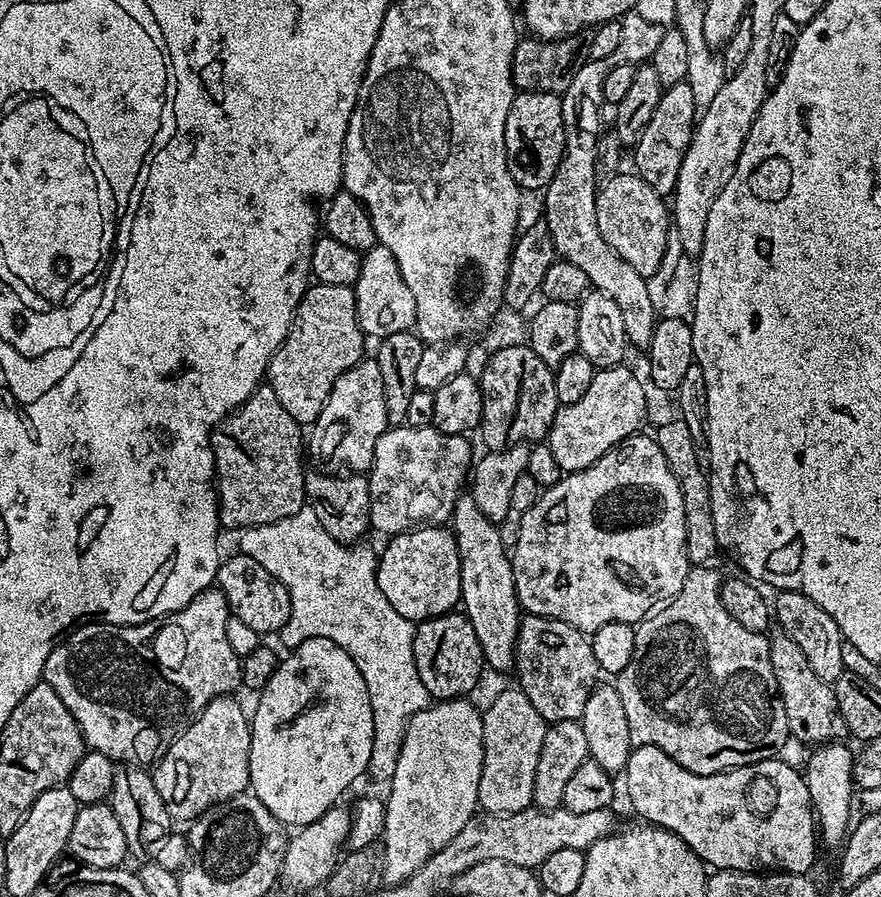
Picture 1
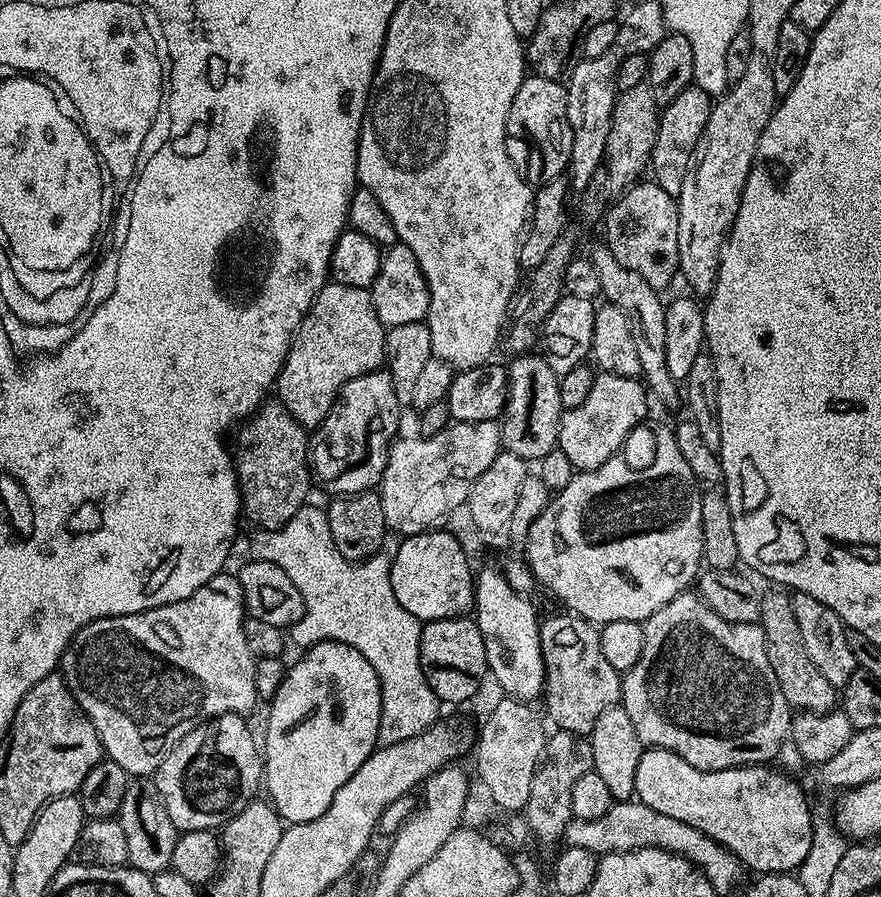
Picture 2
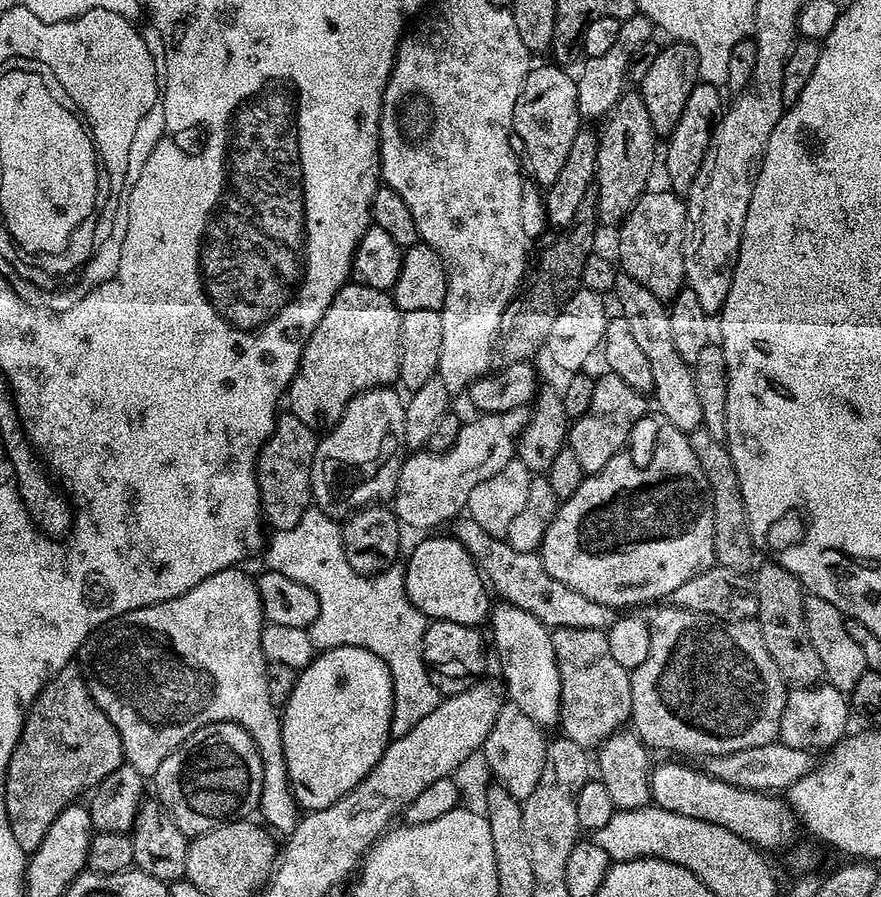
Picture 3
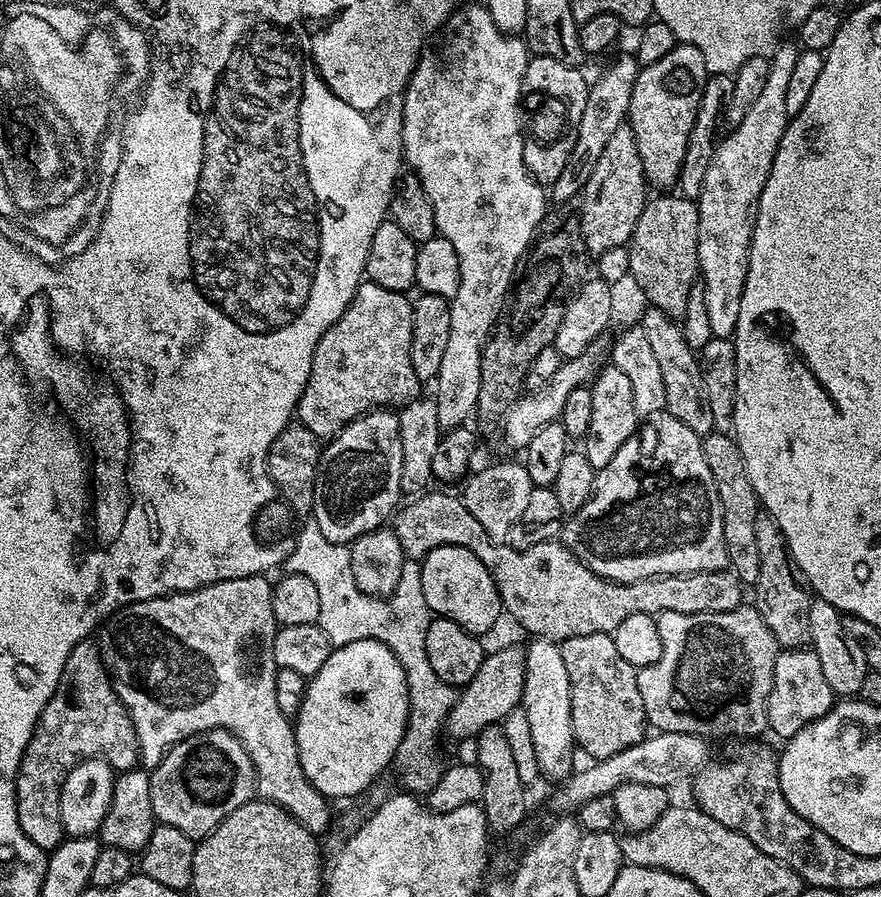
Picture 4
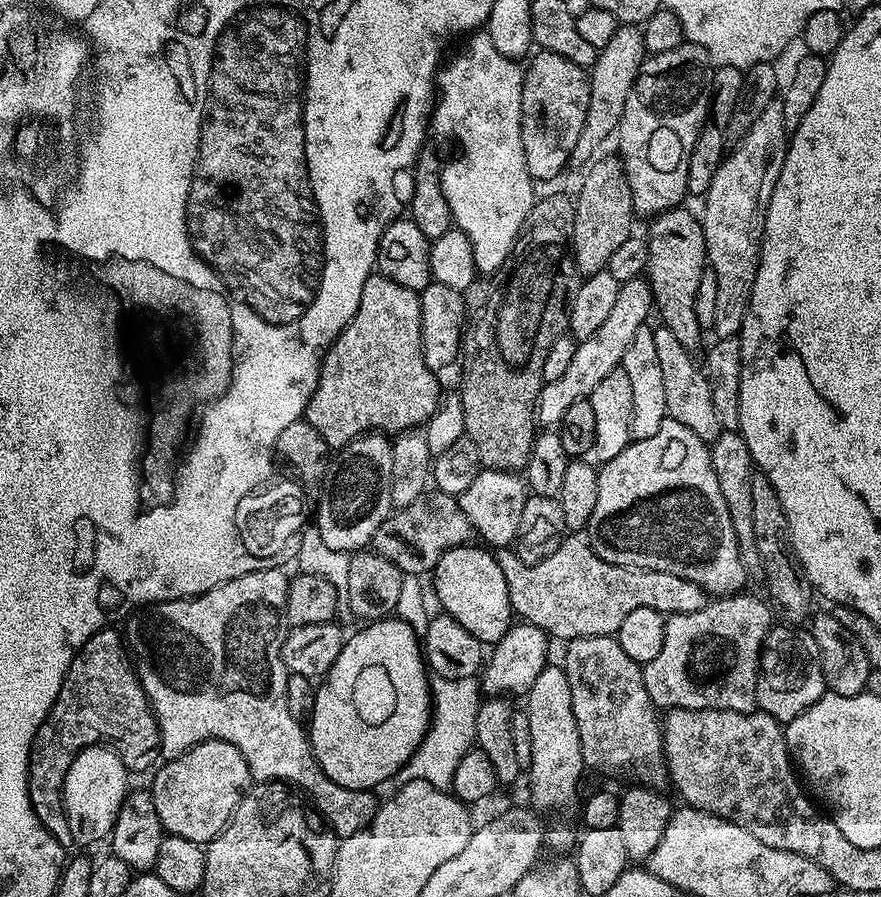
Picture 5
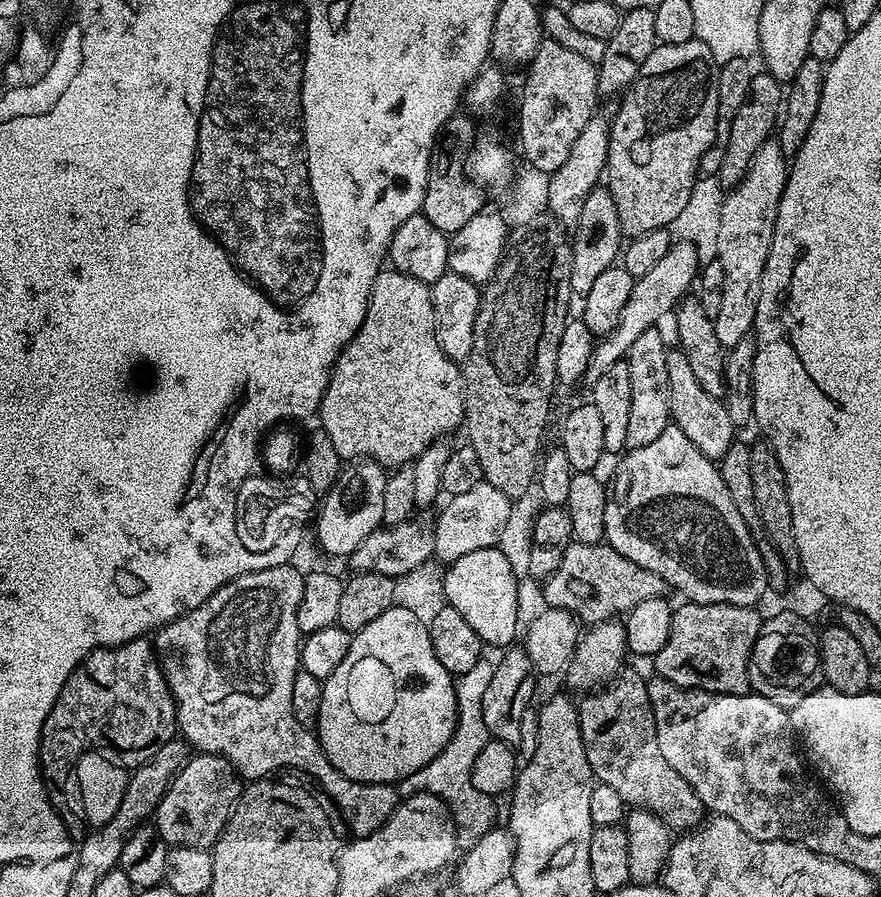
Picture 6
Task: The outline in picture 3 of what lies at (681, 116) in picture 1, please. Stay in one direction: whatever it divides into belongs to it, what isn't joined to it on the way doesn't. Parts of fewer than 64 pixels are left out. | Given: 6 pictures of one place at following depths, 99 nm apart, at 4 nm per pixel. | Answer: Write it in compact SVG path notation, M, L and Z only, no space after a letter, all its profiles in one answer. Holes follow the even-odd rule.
M698 82L694 90L690 90L690 98L686 98L686 106L682 106L682 118L678 118L674 130L667 133L668 149L662 152L662 168L664 164L664 172L668 175L667 187L671 191L686 194L690 186L694 186L694 178L698 178L698 170L712 145L712 131L725 111L726 96L717 85Z

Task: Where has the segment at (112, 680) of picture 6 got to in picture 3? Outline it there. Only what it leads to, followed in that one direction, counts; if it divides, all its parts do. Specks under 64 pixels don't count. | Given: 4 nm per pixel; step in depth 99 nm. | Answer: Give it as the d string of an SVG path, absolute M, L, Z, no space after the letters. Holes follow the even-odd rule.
M71 663L58 670L38 694L32 707L27 709L22 734L14 746L14 754L10 754L6 782L2 785L6 818L10 822L10 831L14 833L14 842L22 846L25 854L38 850L42 838L46 838L46 830L50 830L50 822L54 822L54 818L58 818L58 814L62 814L62 810L79 797L76 795L95 788L106 774L114 774L122 763L125 763L122 738L103 708L90 698L90 690L79 667Z

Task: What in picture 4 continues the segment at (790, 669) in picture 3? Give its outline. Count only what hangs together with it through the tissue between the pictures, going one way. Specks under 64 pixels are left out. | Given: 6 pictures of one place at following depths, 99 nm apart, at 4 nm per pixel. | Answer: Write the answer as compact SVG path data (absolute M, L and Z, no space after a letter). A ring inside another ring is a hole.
M762 514L754 522L754 531L758 541L758 555L762 561L758 582L754 585L754 592L756 592L754 606L762 614L762 622L770 626L770 634L774 634L777 645L781 649L808 648L812 643L810 606L814 593L809 588L808 580L802 574L800 567L792 561L786 538L776 521L771 516Z

